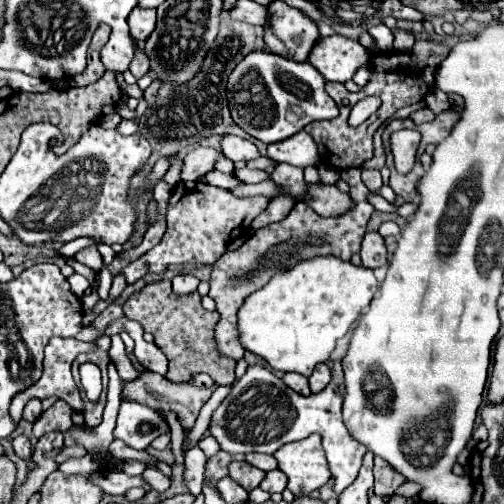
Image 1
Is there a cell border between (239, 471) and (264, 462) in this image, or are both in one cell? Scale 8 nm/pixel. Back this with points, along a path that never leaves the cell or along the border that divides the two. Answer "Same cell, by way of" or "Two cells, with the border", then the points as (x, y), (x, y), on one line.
Two cells, with the border (244, 461), (247, 461), (250, 465), (253, 465), (255, 466), (255, 468), (259, 468), (259, 470), (263, 470), (263, 472), (266, 473)

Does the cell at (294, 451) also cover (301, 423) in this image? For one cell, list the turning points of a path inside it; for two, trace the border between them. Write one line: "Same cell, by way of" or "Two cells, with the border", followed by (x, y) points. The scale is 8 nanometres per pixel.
Two cells, with the border (273, 455), (283, 444), (296, 442), (317, 433), (322, 438), (322, 447), (326, 459), (330, 463)

